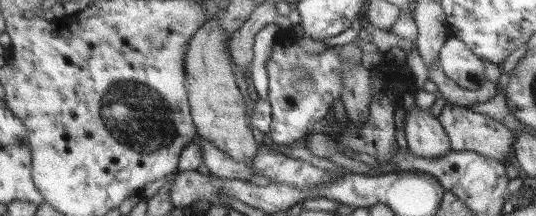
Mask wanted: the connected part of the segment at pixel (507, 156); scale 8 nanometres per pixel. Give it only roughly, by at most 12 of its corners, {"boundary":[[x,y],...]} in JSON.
{"boundary":[[447,101],[451,150],[515,163],[518,130]]}

